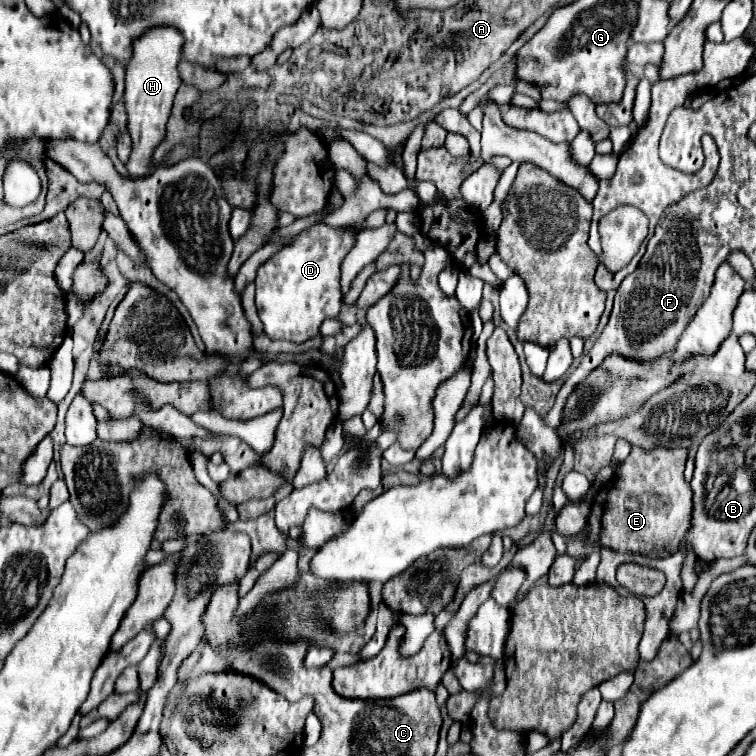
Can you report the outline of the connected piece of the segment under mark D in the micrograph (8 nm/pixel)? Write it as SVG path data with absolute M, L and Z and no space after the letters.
M324 222L302 230L292 238L290 244L282 246L274 256L270 256L260 268L256 276L256 308L258 316L264 324L264 334L272 340L290 340L290 342L306 342L320 332L320 324L326 318L336 318L342 306L342 286L340 286L340 266L348 252L356 244L356 230L352 226L328 226Z

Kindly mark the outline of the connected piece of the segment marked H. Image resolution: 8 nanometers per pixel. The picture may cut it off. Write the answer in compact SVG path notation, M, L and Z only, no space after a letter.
M152 28L134 42L134 56L132 56L130 66L126 68L126 88L124 88L124 106L126 106L126 114L128 114L128 134L132 138L132 150L130 150L130 158L126 162L126 170L134 178L142 178L144 174L150 174L154 170L152 154L154 154L156 146L166 136L166 124L170 118L172 100L174 100L174 94L180 86L176 66L182 58L182 44L184 44L182 34L176 28Z

